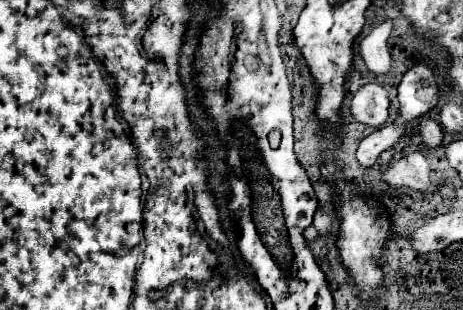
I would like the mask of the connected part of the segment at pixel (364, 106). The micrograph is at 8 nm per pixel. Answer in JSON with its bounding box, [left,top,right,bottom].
[350,83,388,127]

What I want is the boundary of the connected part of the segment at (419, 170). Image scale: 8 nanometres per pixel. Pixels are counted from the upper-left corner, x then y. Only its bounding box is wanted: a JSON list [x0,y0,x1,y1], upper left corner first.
[382,153,430,191]

